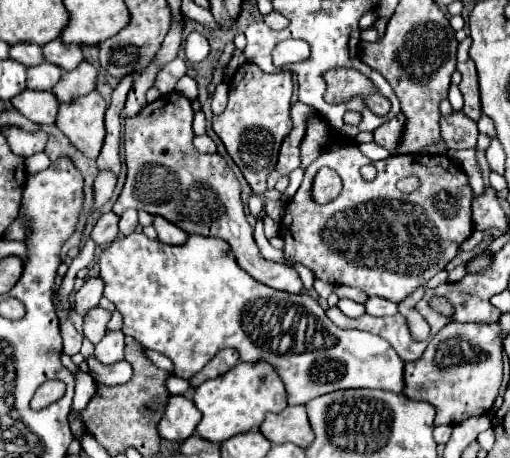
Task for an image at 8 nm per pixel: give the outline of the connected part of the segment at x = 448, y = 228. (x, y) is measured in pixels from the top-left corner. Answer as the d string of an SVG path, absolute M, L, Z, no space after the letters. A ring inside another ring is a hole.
M332 141L322 155L306 167L304 181L292 201L286 207L286 213L280 221L280 237L284 239L284 255L290 261L302 263L312 269L314 277L332 285L350 285L362 289L368 297L382 297L394 303L406 299L414 289L424 287L430 277L438 271L446 269L446 265L456 257L462 241L472 233L472 189L468 185L468 177L460 171L446 155L392 155L384 161L374 161L378 175L374 181L364 181L360 177L360 167L368 165L368 157L364 157L356 143L350 141ZM326 165L334 169L342 181L344 189L340 197L328 205L316 205L310 197L310 187L316 171ZM416 175L420 187L412 193L402 193L396 189L396 181L402 177Z

